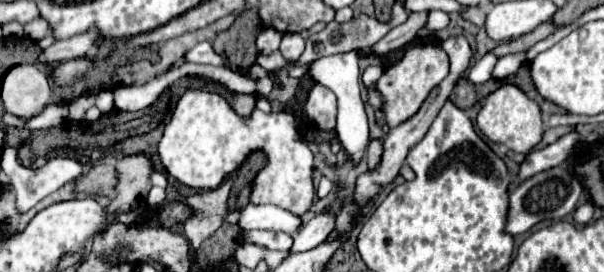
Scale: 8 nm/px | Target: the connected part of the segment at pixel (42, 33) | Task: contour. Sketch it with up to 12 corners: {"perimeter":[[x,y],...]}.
{"perimeter":[[45,19],[25,25],[25,35],[39,41],[51,35],[51,25]]}

